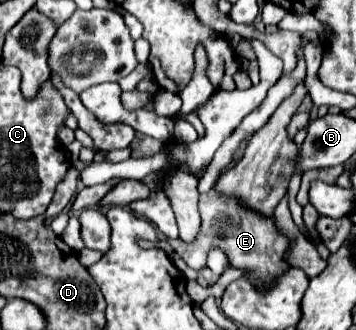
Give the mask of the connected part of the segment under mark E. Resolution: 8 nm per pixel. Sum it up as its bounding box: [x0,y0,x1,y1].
[169,189,289,289]

